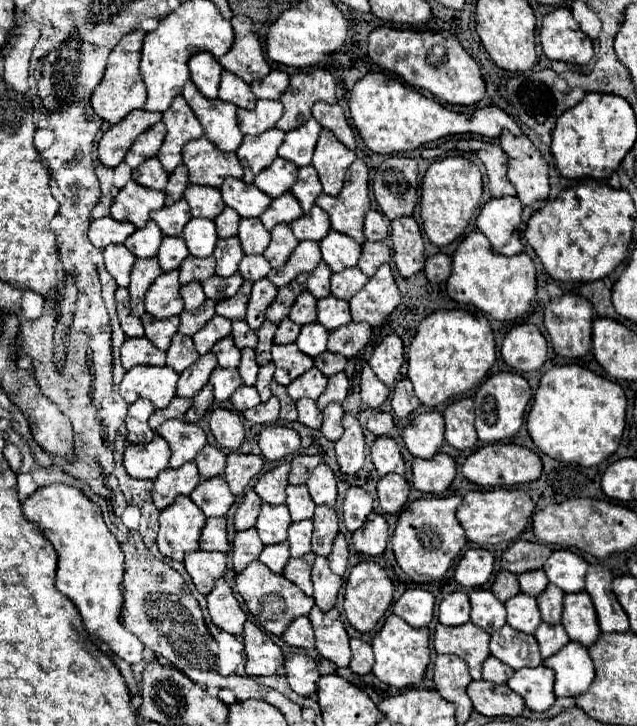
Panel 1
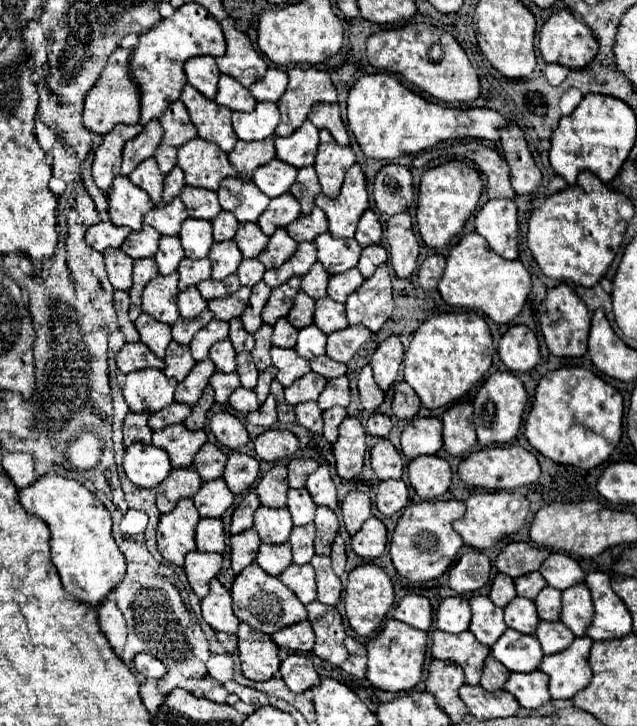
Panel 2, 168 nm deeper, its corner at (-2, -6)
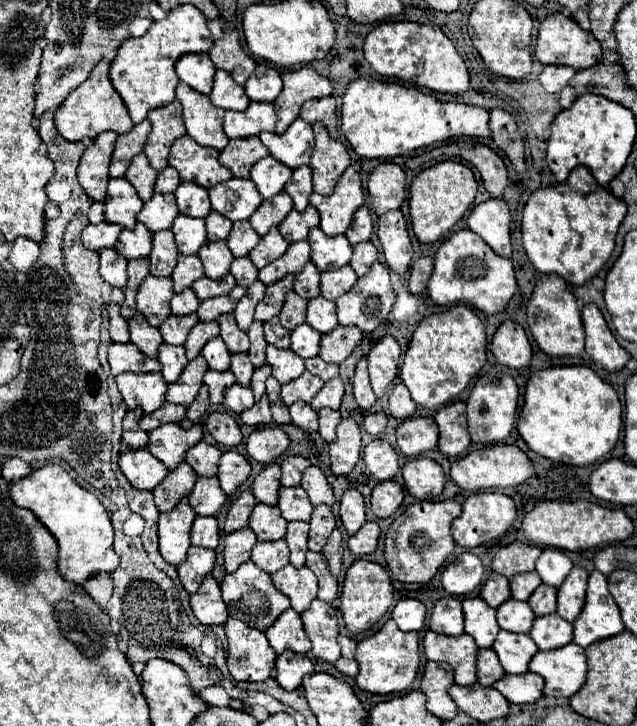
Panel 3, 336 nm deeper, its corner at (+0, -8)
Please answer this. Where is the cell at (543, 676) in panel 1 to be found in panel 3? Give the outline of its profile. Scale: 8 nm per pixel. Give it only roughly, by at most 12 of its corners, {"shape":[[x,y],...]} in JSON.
{"shape":[[532,671],[504,675],[498,689],[510,703],[526,705],[544,693]]}

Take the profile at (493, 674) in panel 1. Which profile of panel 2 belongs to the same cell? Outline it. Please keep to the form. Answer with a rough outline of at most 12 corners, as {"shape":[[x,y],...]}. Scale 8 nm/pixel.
{"shape":[[486,659],[480,685],[488,691],[504,687],[510,671]]}

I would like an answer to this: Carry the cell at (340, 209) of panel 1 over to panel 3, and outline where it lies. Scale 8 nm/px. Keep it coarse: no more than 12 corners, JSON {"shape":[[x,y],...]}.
{"shape":[[348,167],[334,193],[310,195],[320,229],[346,233],[364,205],[360,175]]}

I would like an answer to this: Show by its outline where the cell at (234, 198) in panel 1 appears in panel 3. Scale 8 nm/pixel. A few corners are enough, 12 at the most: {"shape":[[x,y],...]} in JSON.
{"shape":[[250,179],[210,189],[212,209],[246,221],[264,201]]}

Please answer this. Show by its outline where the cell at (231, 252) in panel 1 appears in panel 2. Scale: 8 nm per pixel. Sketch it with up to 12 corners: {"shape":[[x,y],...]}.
{"shape":[[214,243],[208,253],[212,279],[236,273],[242,261],[236,243]]}

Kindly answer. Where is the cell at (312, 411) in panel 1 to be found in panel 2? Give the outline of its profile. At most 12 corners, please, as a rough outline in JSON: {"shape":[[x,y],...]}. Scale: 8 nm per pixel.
{"shape":[[296,403],[298,423],[322,433],[318,403]]}

